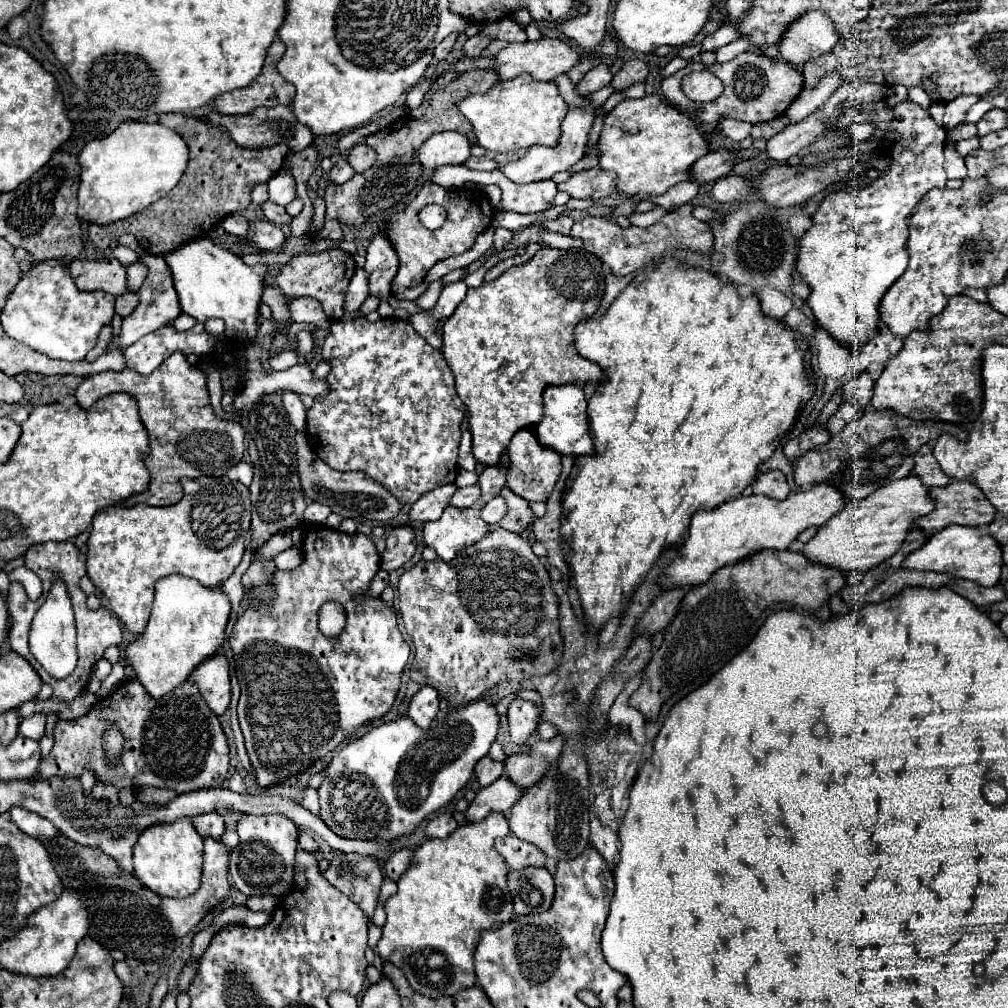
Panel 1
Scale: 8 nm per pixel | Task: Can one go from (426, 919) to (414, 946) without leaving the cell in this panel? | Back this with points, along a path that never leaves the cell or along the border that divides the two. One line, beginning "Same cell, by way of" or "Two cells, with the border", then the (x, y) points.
Same cell, by way of (417, 931)

